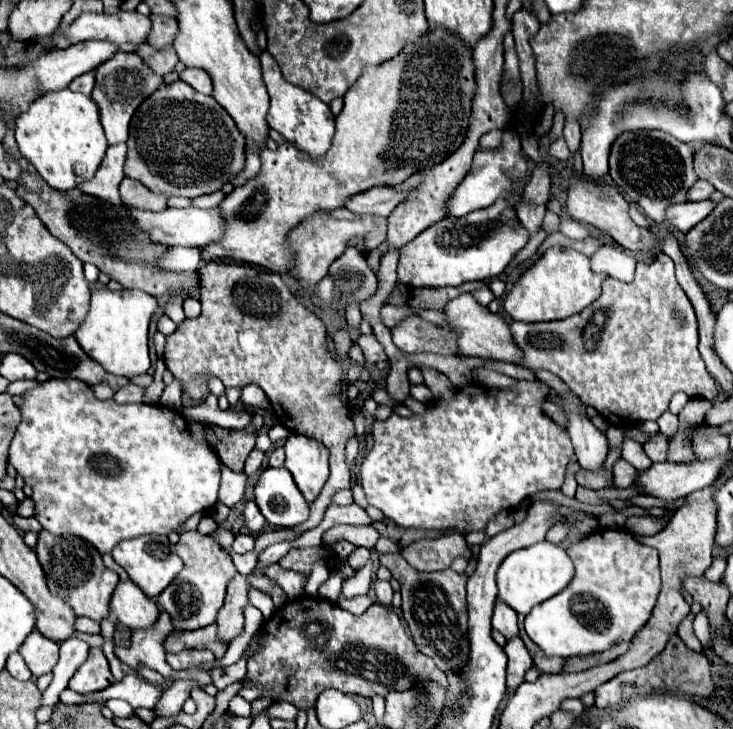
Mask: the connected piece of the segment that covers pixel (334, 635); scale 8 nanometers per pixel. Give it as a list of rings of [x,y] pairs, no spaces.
[[[301,596],[273,612],[261,628],[259,644],[261,648],[247,662],[243,684],[263,688],[265,698],[291,702],[299,710],[311,708],[317,694],[327,688],[371,698],[429,680],[447,686],[445,674],[417,650],[399,616],[381,604],[373,604],[361,616],[355,616],[325,598]]]

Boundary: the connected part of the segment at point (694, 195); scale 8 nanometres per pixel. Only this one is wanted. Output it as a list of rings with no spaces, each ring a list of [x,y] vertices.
[[[697,180],[697,182],[693,184],[693,188],[689,190],[689,194],[687,194],[687,200],[707,200],[713,192],[715,192],[715,188],[713,188],[709,182]]]

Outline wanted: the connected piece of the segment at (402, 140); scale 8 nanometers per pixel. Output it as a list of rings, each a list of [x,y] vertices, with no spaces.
[[[439,26],[425,32],[421,38],[407,42],[397,58],[391,58],[381,66],[369,66],[369,70],[365,70],[365,74],[361,74],[357,80],[357,86],[345,94],[345,106],[337,116],[335,138],[325,156],[315,160],[309,154],[301,154],[301,150],[289,142],[281,142],[277,150],[261,150],[259,174],[247,180],[243,186],[233,188],[219,204],[219,210],[225,214],[227,222],[225,238],[221,238],[221,242],[209,242],[209,246],[201,246],[201,258],[233,260],[285,274],[293,260],[293,254],[285,244],[287,232],[305,218],[311,218],[319,210],[341,208],[347,198],[373,186],[401,184],[409,176],[421,172],[427,166],[439,164],[449,154],[453,154],[465,140],[475,90],[477,82],[473,70],[473,50],[465,46],[461,38],[455,38],[455,34],[449,34]]]

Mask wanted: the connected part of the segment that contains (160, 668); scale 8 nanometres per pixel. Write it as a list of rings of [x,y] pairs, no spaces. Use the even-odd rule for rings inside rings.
[[[161,612],[159,620],[155,626],[147,628],[147,630],[133,630],[133,640],[129,648],[121,648],[119,660],[125,662],[129,668],[137,668],[139,664],[157,670],[159,674],[163,674],[169,680],[177,678],[177,672],[173,668],[169,668],[169,664],[165,662],[165,650],[163,650],[163,638],[173,630],[171,618],[169,614]]]

